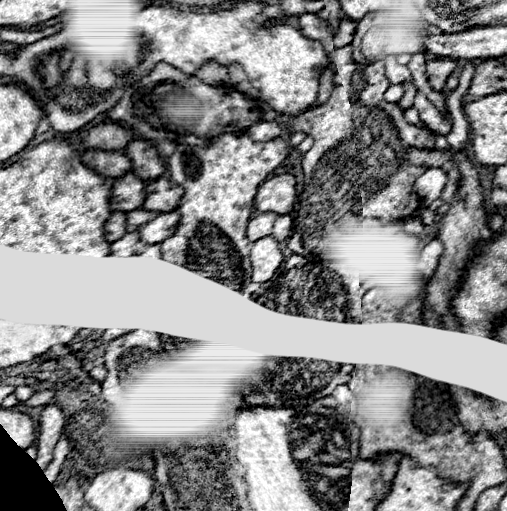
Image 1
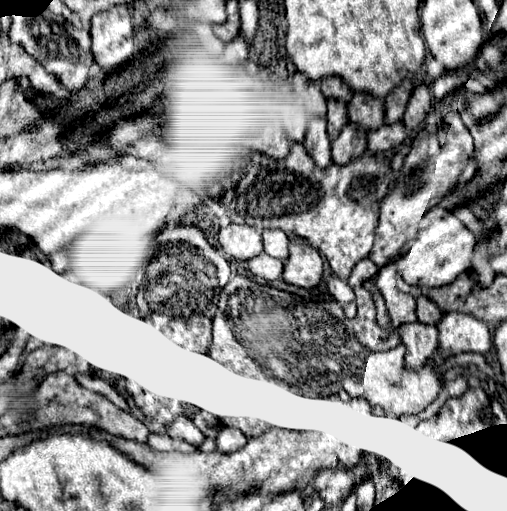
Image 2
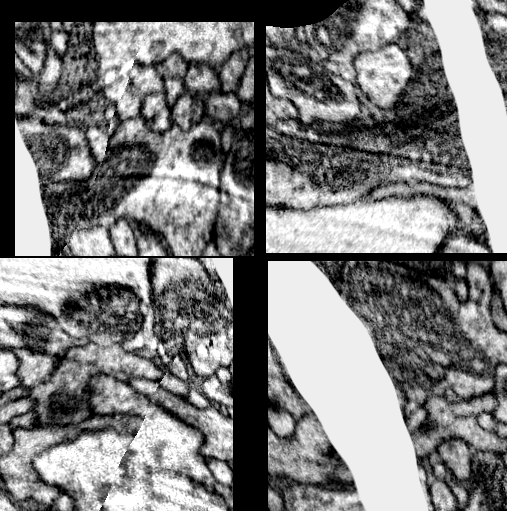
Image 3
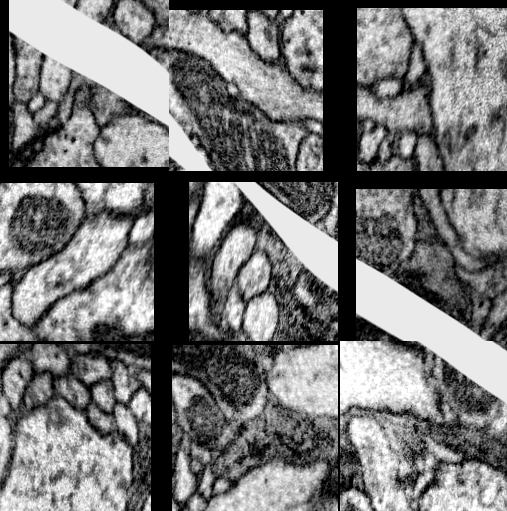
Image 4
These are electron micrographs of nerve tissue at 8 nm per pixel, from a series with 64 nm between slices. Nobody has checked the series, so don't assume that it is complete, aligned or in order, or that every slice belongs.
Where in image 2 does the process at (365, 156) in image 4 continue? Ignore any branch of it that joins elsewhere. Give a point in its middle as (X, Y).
(205, 420)

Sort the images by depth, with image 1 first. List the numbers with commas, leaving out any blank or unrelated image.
1, 3, 2, 4

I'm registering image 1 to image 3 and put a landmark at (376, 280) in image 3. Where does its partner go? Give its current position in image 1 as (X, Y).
(317, 222)

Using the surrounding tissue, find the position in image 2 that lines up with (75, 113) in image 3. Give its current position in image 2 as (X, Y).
(264, 75)

